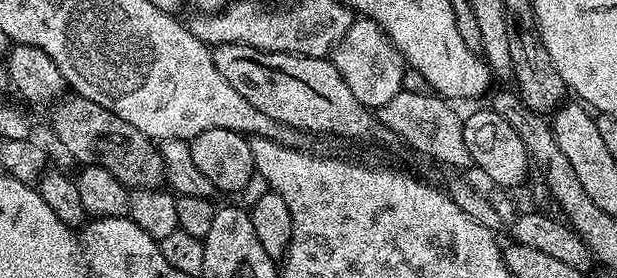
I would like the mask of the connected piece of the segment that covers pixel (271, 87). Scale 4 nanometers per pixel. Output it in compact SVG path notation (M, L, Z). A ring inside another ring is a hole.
M216 45L211 49L213 63L217 63L217 71L230 83L240 95L249 99L257 111L269 115L282 125L307 133L332 133L335 137L348 137L351 141L376 141L379 145L387 145L396 140L395 133L381 124L372 110L366 109L349 91L345 79L341 79L341 71L327 57L296 57L293 53L270 53L264 49L254 49L244 45Z

